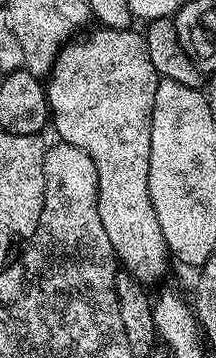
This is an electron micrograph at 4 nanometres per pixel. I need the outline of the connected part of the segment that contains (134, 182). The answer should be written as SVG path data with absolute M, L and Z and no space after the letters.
M97 29L87 38L75 37L58 51L45 83L52 130L54 126L61 141L92 156L98 177L100 221L104 223L104 232L112 244L114 254L132 276L136 276L144 284L151 284L165 268L166 258L168 259L164 232L160 232L160 220L156 220L156 208L152 208L152 196L148 192L152 108L160 79L156 68L152 68L145 37L139 31L137 34L137 29Z

